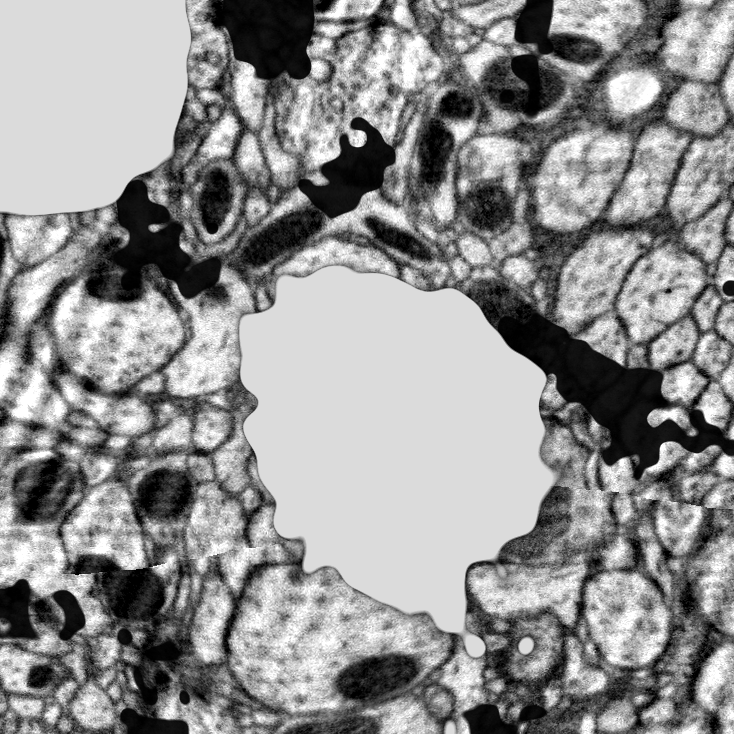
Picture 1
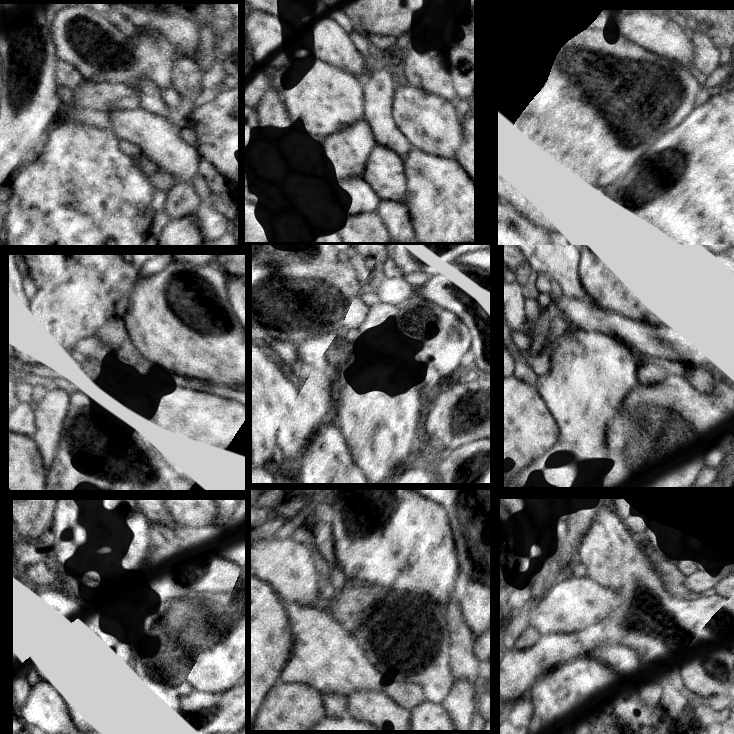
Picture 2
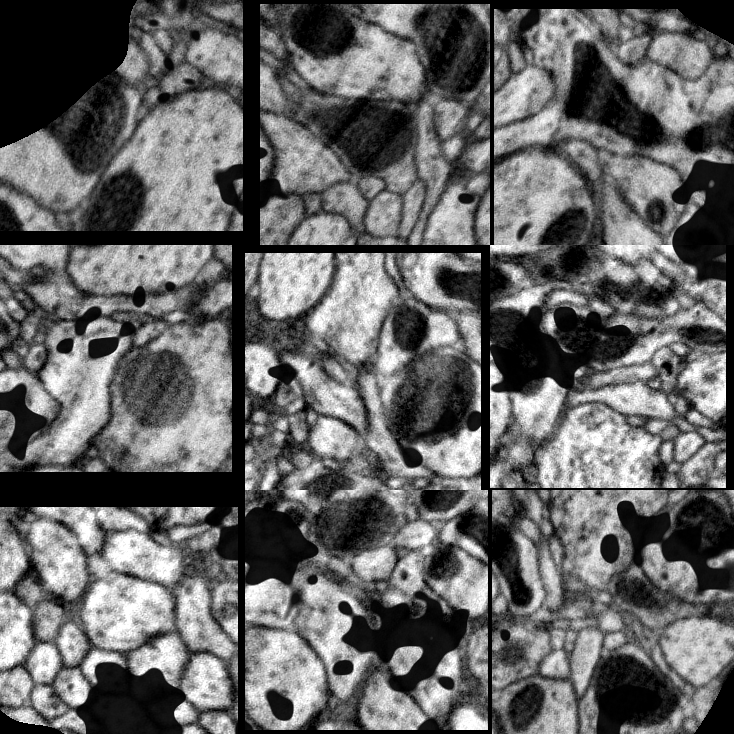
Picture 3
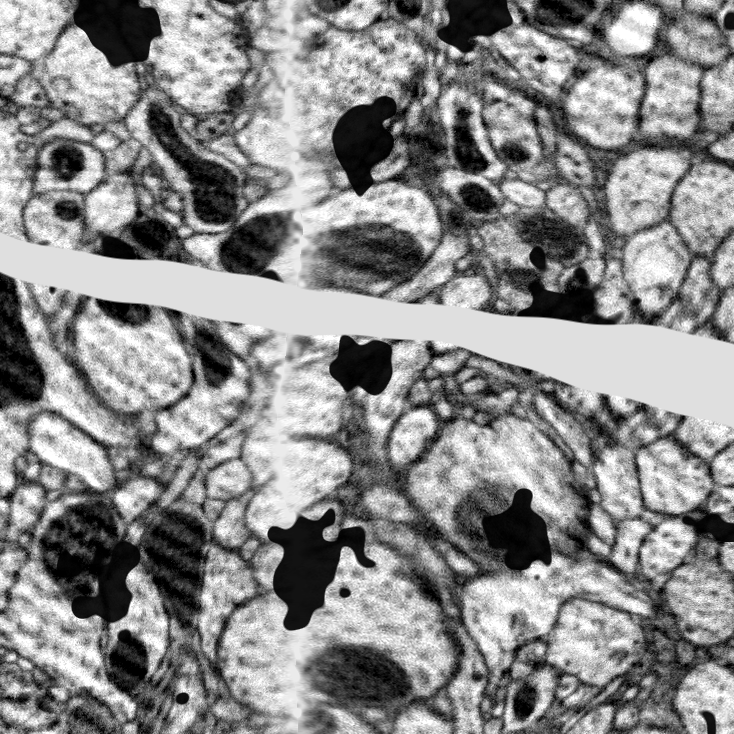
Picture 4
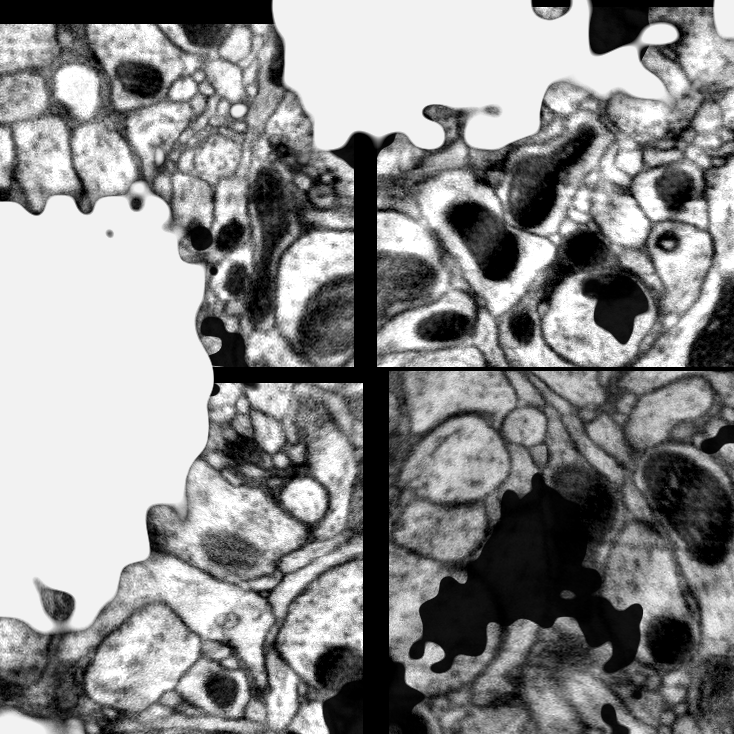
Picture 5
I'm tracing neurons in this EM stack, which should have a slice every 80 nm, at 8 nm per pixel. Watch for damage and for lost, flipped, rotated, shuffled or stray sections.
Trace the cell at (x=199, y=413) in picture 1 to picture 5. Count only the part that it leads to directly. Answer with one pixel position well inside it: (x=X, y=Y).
(x=526, y=426)

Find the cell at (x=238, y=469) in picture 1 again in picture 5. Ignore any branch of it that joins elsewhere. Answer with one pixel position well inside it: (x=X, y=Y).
(x=522, y=486)

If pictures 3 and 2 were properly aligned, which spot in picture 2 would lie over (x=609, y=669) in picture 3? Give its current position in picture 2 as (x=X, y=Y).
(x=81, y=425)

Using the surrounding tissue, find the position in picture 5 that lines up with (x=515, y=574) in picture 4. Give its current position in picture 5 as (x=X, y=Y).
(x=220, y=588)

